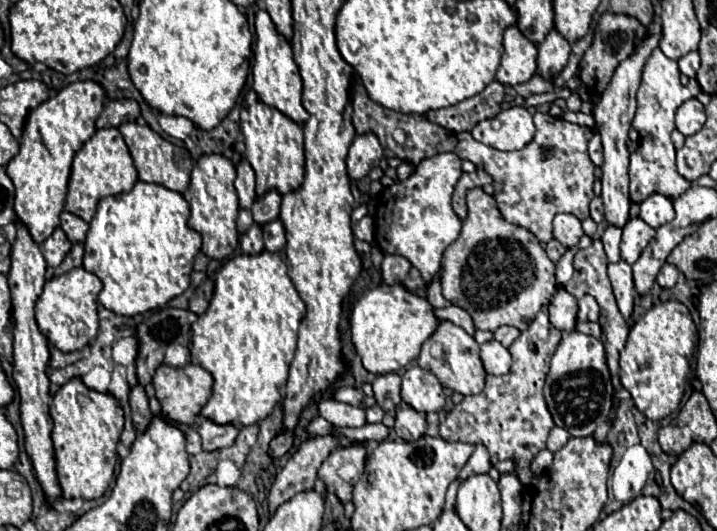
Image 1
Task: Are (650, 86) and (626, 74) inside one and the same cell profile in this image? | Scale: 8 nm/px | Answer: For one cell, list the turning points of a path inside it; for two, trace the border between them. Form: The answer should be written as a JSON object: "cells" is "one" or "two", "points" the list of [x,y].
{"cells":"two","points":[[631,126],[637,110],[636,96],[640,87],[644,64],[646,64],[646,60],[650,57],[652,50],[659,47]]}

